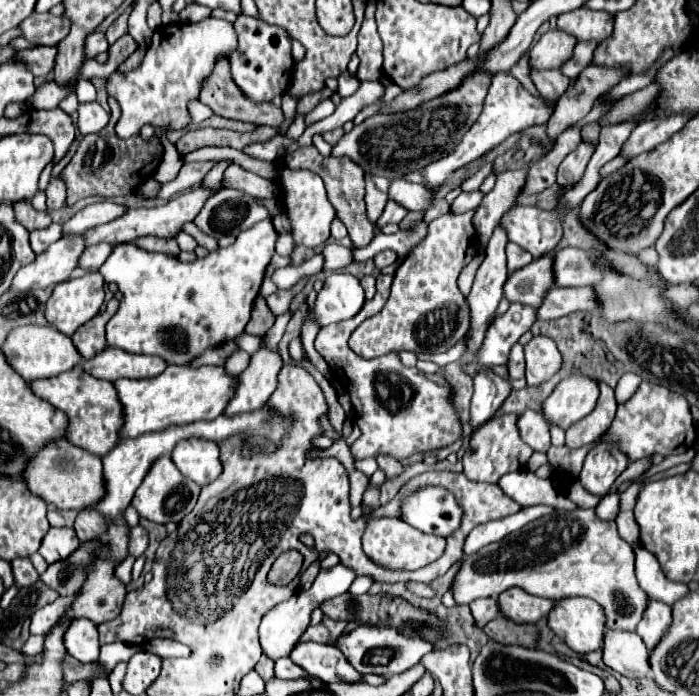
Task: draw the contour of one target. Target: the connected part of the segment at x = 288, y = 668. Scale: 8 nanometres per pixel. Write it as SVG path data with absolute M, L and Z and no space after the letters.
M279 658L275 662L275 676L277 678L283 678L283 680L295 680L299 676L309 676L305 670L297 668L297 664L293 664L289 658Z

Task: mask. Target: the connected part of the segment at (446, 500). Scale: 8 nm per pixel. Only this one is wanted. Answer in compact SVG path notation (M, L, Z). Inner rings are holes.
M429 486L429 488L423 488L423 490L415 492L413 496L409 496L405 500L401 520L407 522L407 524L413 524L421 532L437 534L437 536L447 538L459 526L459 522L461 522L461 508L457 506L455 498L445 488L433 488L433 486Z

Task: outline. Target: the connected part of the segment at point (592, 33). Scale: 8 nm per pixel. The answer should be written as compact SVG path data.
M577 8L569 14L557 16L557 28L577 40L603 42L613 32L613 16L607 12Z

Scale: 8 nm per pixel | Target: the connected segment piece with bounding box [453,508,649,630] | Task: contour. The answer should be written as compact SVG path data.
M555 510L471 554L453 578L455 602L469 604L475 598L499 596L503 590L519 586L557 602L567 596L591 598L605 608L607 628L635 630L649 596L637 584L633 548L619 536L615 520L601 520L593 510Z

